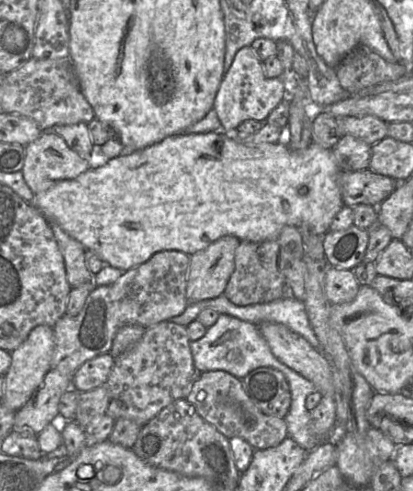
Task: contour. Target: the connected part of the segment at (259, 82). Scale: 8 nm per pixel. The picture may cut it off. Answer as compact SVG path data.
M245 46L236 52L229 70L223 75L212 108L217 113L221 130L229 131L249 119L265 122L270 112L287 96L288 82L283 77L267 78L263 61L251 46Z

